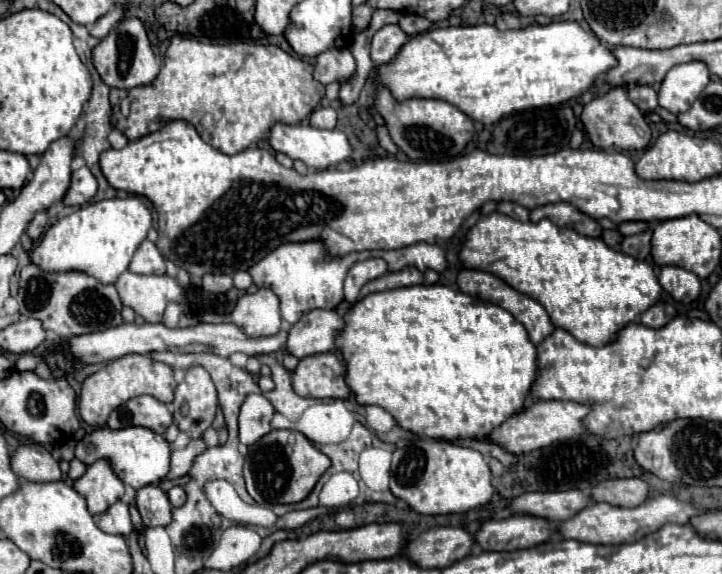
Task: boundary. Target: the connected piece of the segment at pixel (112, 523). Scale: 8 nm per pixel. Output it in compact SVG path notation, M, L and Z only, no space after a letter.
M123 501L113 503L105 513L99 515L99 529L105 533L113 533L113 535L123 535L129 537L133 531L133 523L129 517L129 507Z

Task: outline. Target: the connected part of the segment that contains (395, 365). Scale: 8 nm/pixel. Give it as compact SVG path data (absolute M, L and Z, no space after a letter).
M411 285L409 289L387 289L385 293L369 293L369 297L363 297L361 301L353 303L345 315L345 329L337 335L337 351L341 353L341 359L345 361L347 373L345 373L345 383L349 385L351 393L355 395L355 401L359 405L379 405L385 411L389 411L395 419L395 423L411 431L419 437L431 437L431 439L445 439L445 441L455 441L455 439L481 439L495 427L499 427L507 417L513 413L521 411L527 397L529 389L535 379L537 371L537 349L529 341L525 327L513 319L513 315L499 305L479 301L475 297L469 297L467 293L453 291L447 285Z

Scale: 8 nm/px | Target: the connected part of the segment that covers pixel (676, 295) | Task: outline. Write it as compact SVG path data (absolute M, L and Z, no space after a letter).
M661 267L659 283L679 303L691 303L701 293L699 277L681 267Z

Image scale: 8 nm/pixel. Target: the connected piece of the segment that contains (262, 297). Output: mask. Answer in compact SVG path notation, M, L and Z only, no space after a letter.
M271 289L245 293L229 313L221 315L221 321L237 325L247 337L271 337L281 329L279 299Z

